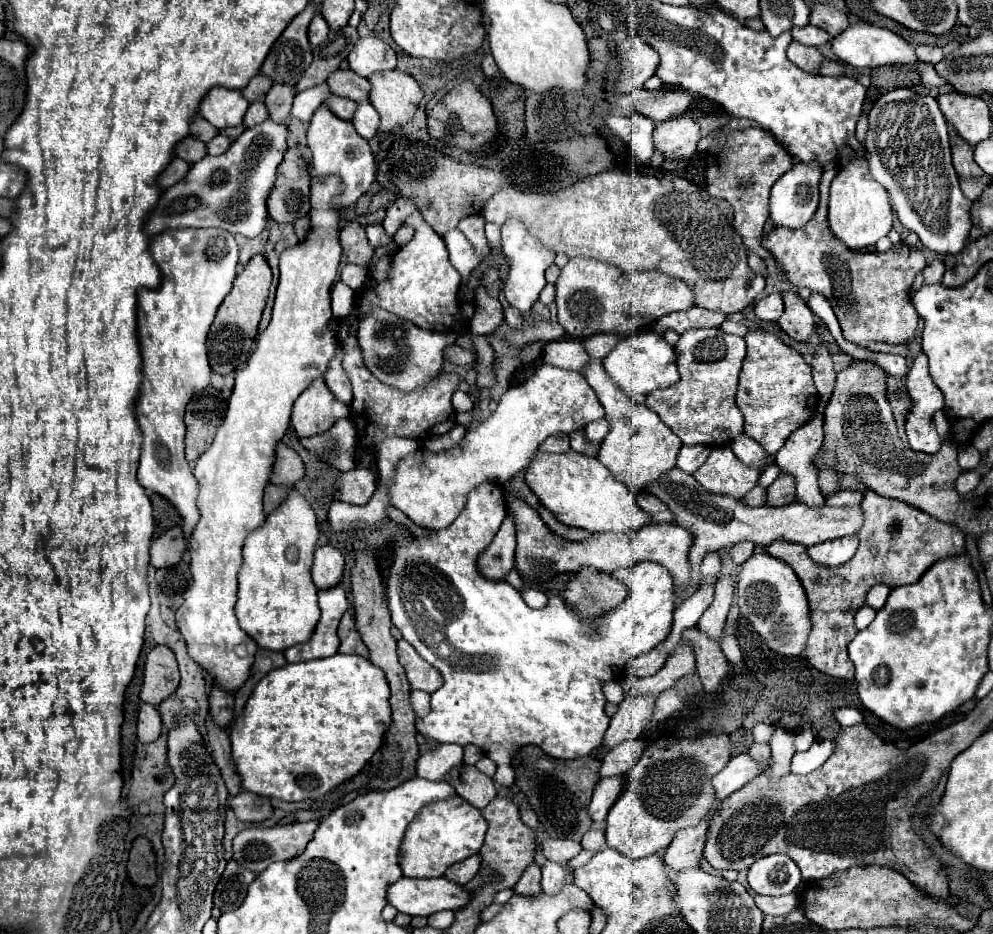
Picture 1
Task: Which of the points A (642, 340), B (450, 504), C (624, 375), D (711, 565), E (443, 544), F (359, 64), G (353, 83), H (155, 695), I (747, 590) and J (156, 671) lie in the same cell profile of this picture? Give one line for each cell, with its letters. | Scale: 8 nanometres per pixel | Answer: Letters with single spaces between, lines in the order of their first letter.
A C
B
D
E
F
G
H J
I

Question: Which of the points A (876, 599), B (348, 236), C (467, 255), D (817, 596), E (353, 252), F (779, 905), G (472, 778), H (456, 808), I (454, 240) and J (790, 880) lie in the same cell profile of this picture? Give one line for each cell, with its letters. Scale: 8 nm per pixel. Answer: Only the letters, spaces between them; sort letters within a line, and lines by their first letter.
A
B E
C I
D
F
G
H
J

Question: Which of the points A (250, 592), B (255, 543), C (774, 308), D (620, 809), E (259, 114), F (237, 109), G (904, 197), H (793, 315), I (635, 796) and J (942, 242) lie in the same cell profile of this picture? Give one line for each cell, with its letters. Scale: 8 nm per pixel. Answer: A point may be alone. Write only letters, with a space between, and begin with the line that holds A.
A B
C
D I
E
F
G J
H

